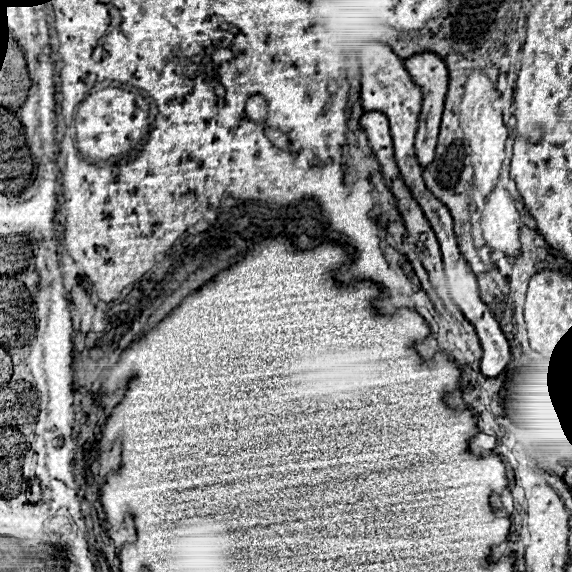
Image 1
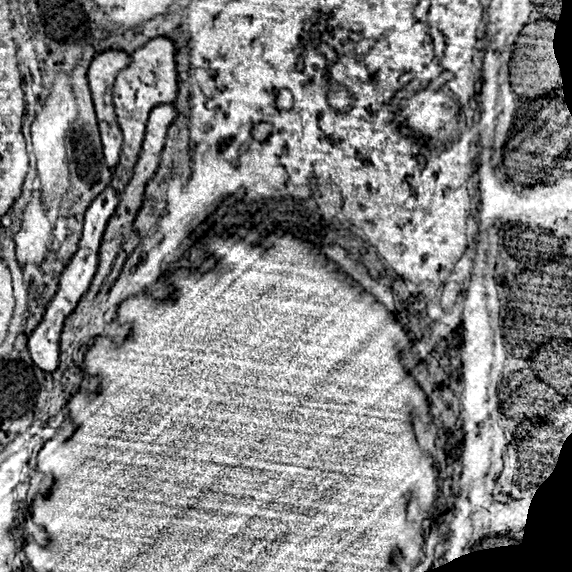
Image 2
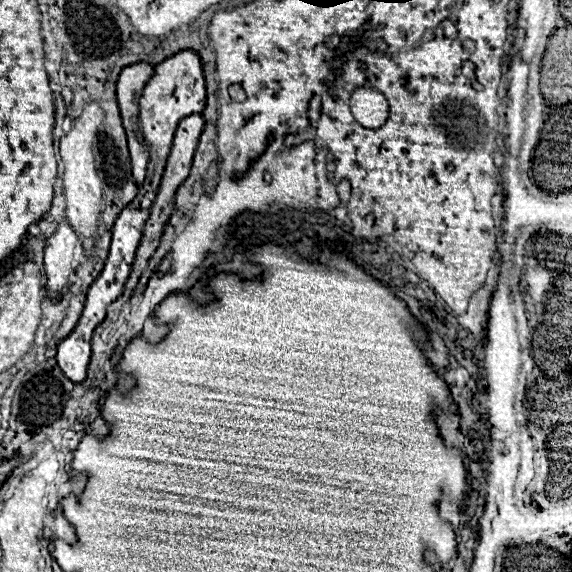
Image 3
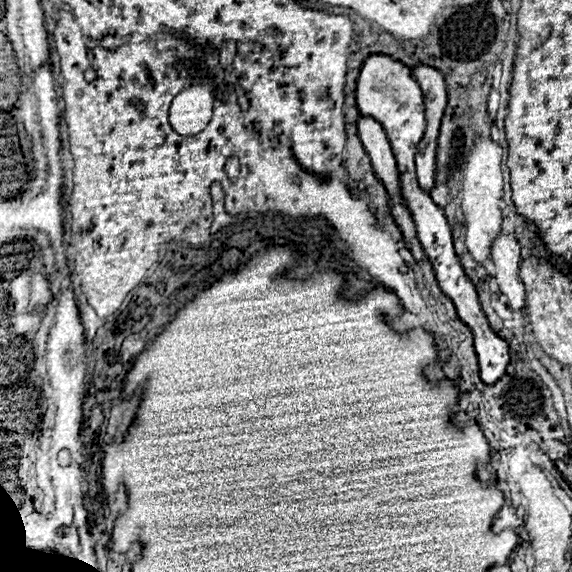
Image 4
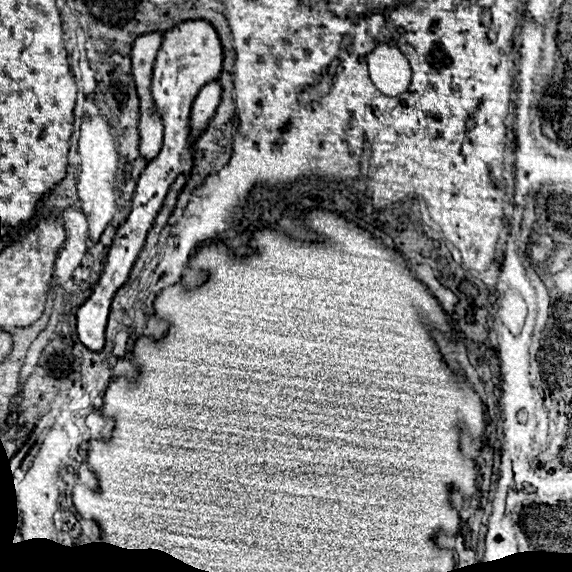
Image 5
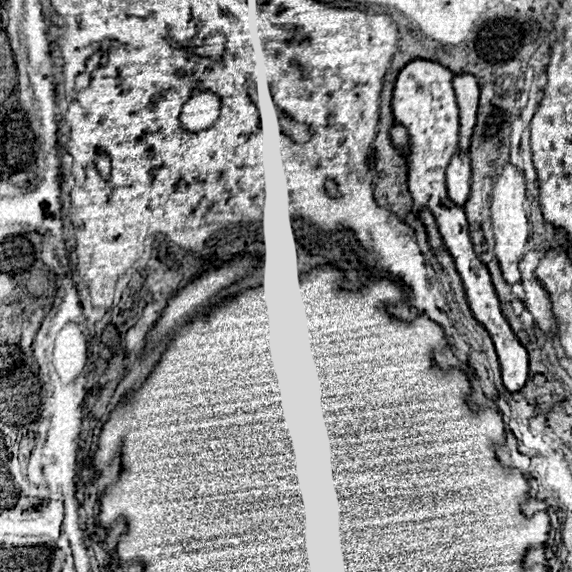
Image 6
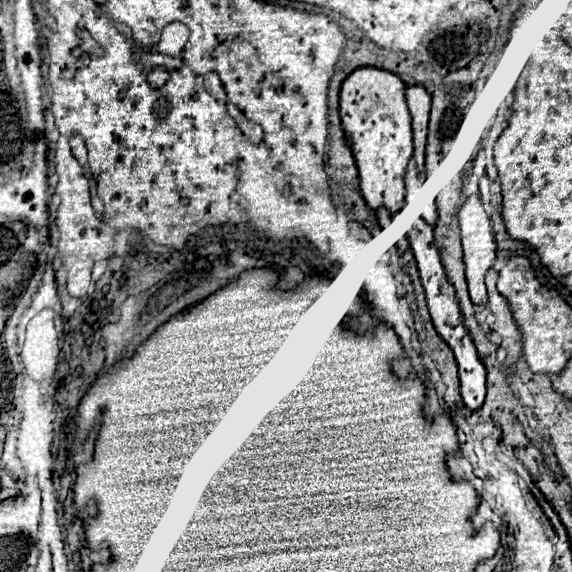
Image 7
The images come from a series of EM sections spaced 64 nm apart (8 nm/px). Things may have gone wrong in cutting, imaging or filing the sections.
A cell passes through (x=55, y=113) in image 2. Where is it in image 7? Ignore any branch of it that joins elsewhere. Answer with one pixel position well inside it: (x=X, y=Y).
(x=479, y=249)

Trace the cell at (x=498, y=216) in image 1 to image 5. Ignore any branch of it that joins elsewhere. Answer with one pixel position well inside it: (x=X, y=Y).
(x=74, y=221)

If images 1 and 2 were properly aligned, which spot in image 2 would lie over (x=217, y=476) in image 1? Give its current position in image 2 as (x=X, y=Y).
(x=323, y=468)

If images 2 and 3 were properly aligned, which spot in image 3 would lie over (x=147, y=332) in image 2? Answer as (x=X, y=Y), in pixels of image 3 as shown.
(x=178, y=340)

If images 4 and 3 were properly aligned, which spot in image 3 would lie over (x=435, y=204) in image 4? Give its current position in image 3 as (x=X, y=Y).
(x=125, y=205)

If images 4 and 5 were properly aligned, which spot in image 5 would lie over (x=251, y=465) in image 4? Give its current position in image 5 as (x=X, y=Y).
(x=336, y=424)

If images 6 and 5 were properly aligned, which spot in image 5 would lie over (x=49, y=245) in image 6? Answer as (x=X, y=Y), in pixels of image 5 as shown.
(x=523, y=204)

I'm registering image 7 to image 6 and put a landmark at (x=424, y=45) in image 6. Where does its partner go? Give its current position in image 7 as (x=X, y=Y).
(x=369, y=49)

